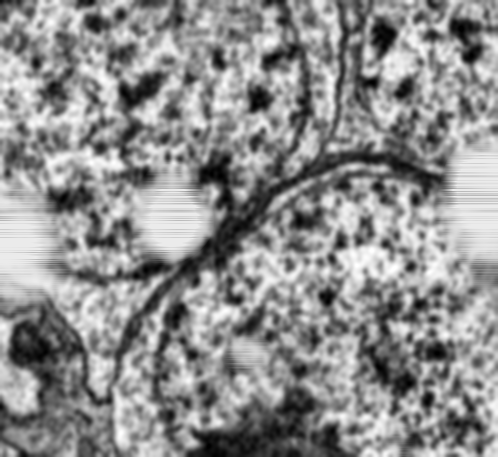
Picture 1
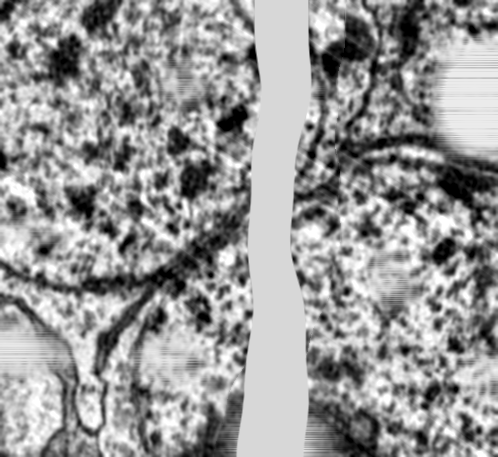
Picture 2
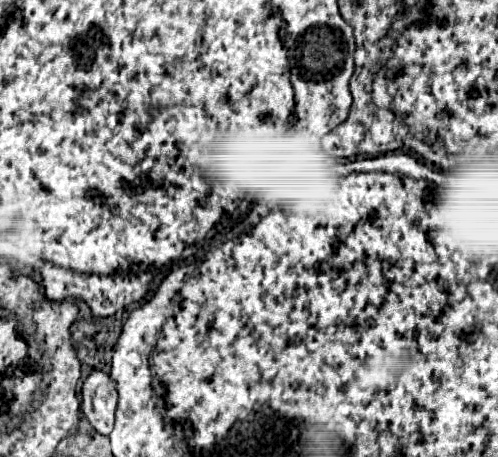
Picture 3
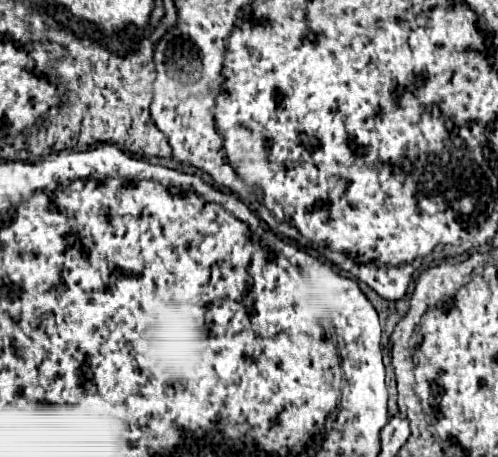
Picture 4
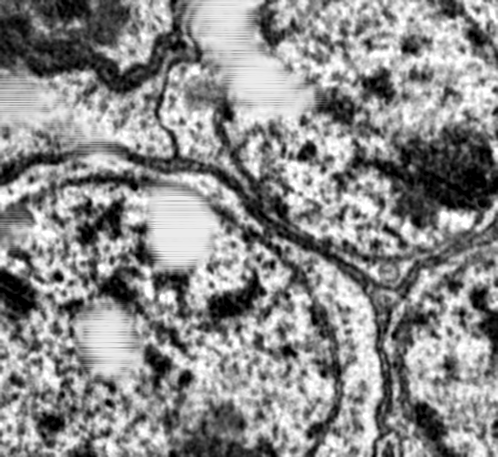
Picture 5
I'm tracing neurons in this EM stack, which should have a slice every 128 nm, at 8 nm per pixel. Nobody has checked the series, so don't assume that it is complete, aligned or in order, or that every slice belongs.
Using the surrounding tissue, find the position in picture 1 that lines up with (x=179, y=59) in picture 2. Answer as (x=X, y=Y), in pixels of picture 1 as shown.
(x=211, y=46)

